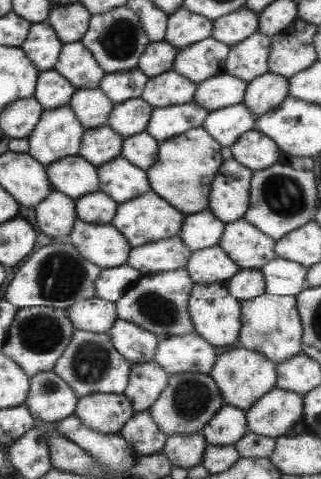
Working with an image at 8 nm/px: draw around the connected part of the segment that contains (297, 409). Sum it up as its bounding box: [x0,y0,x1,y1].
[245,387,302,438]

